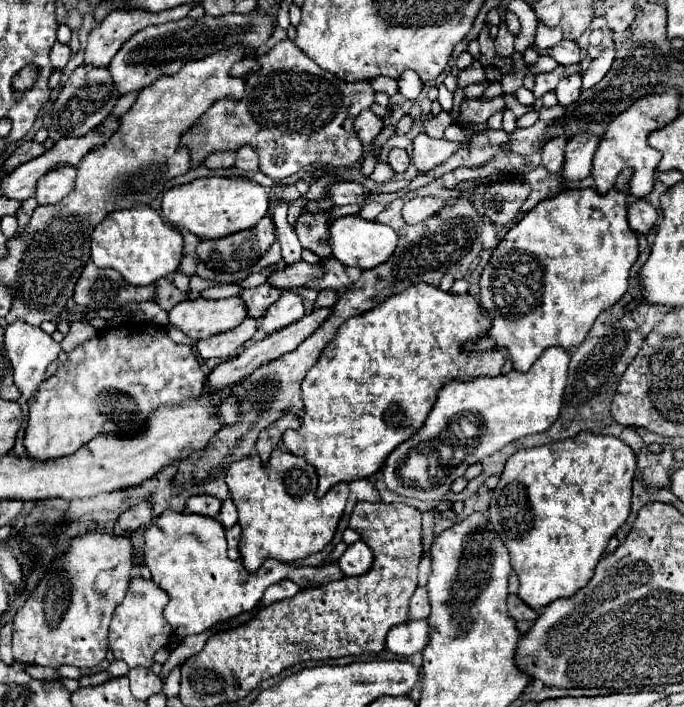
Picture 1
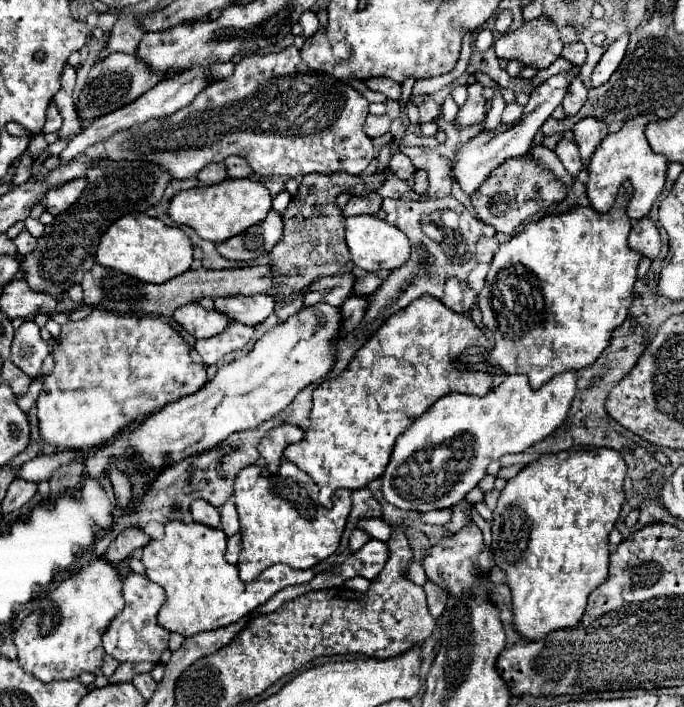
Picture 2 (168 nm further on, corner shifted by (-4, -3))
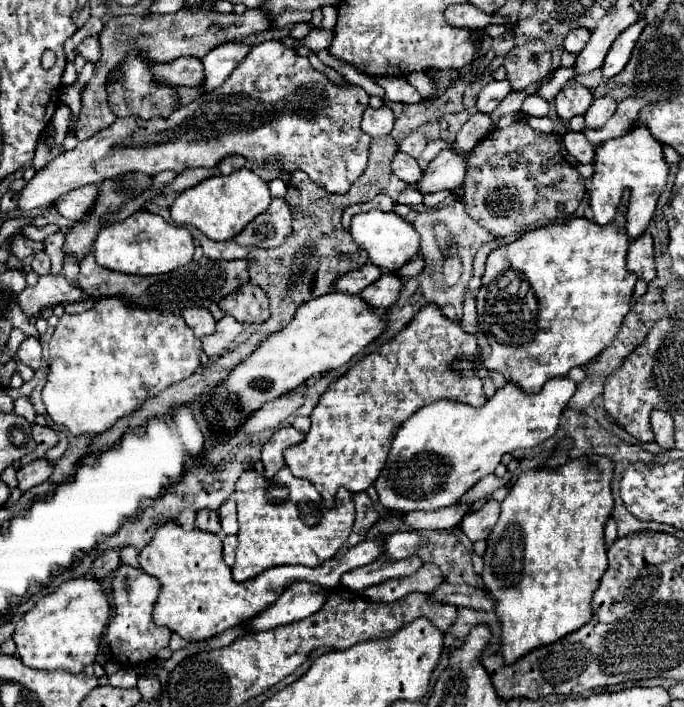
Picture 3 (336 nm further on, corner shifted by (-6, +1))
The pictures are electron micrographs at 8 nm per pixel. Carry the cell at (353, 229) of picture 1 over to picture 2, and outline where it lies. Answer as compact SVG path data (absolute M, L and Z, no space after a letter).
M352 216L346 218L346 244L350 248L354 266L366 272L390 272L400 268L410 258L410 242L404 232L376 216Z

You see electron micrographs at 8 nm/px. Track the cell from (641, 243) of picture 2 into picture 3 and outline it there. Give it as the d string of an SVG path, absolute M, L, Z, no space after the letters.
M644 234L636 238L630 248L628 248L628 272L636 274L640 280L650 284L656 278L656 268L654 268L654 244L652 236Z

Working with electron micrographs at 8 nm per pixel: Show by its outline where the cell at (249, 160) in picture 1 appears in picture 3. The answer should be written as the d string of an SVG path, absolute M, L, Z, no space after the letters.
M226 156L226 158L218 164L218 170L220 170L220 174L226 176L226 174L238 170L238 168L244 168L244 166L246 166L244 156Z

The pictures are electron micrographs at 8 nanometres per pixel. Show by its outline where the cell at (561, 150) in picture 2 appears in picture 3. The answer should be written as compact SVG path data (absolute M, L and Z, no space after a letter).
M572 130L566 132L564 134L564 146L566 146L568 154L574 156L578 162L582 162L582 164L594 162L596 148L588 142L588 138L582 132L572 132Z

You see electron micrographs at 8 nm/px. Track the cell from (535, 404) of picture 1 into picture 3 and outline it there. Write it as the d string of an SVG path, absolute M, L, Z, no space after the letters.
M564 376L548 380L538 394L524 394L508 382L480 408L452 400L420 408L400 426L386 466L374 482L380 504L400 514L456 504L480 478L494 472L506 452L532 448L550 438L574 392L576 382Z

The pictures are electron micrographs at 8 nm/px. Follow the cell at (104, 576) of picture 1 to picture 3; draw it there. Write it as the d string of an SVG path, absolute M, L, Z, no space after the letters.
M74 578L58 586L56 592L40 598L32 610L28 610L16 624L14 642L18 646L18 658L24 666L34 670L66 670L82 672L92 664L98 654L98 644L106 622L110 618L110 604L102 586L94 578Z

